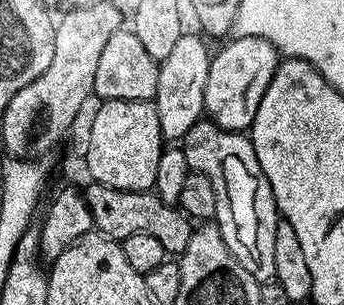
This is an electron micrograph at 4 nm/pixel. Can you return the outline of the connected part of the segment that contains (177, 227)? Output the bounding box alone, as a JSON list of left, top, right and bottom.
[84,182,194,257]

